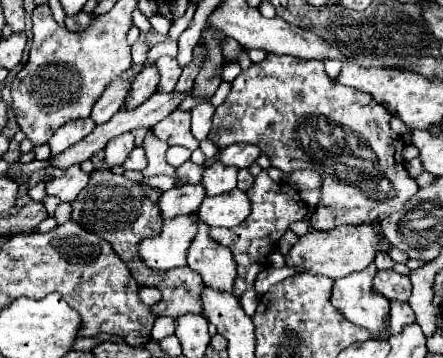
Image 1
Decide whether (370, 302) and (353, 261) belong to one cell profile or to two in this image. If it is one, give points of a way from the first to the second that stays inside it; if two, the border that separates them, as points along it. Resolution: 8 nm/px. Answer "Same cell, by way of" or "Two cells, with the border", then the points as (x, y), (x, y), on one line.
Two cells, with the border (333, 280), (341, 280), (342, 277), (350, 276), (350, 273), (362, 272), (364, 269), (367, 269), (371, 263), (375, 263)

